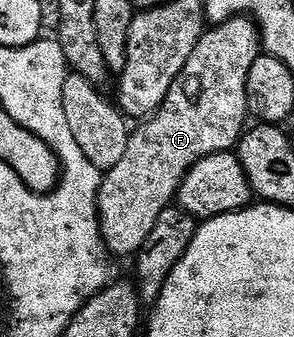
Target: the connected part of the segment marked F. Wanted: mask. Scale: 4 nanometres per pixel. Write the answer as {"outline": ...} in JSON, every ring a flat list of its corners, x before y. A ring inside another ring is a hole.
{"outline":[[232,16,226,22,209,27,194,54,190,54,184,73,170,86,170,94,166,94,160,109,131,129,126,154,122,154,118,166,103,173,98,194,100,233,113,257,135,257,150,230,154,230,162,210,173,207,186,174,195,164,202,162,202,158,210,158,210,154,231,152,239,145,249,123,247,120,250,120,246,78,250,74,250,66,254,66,261,55,260,30,255,20,248,16]]}

